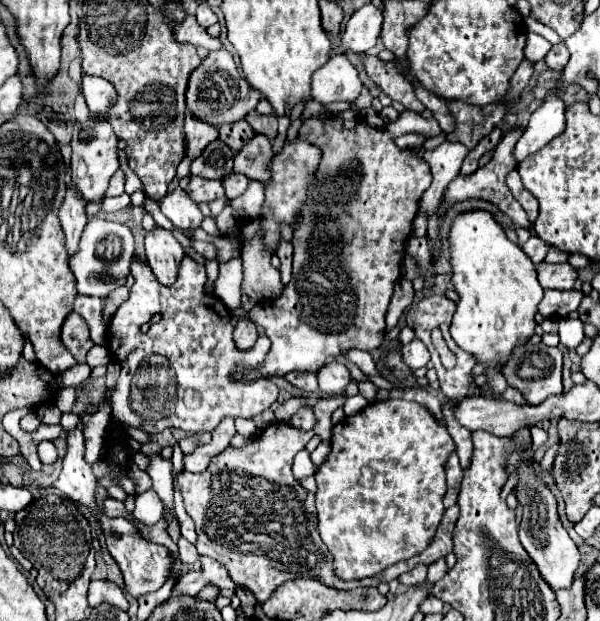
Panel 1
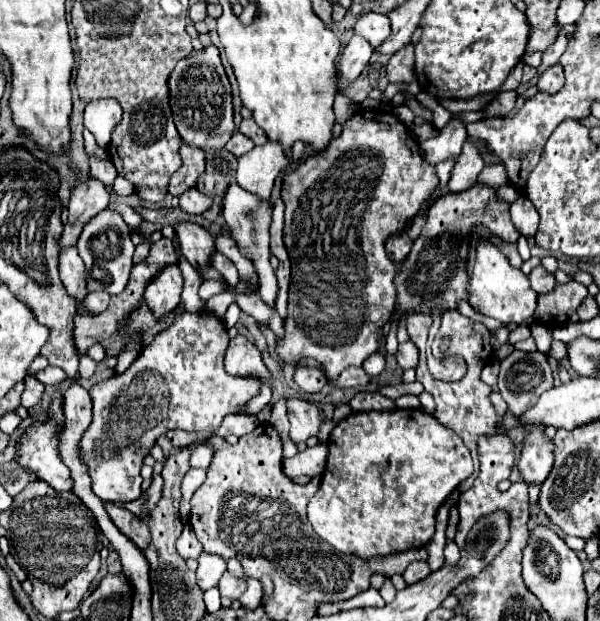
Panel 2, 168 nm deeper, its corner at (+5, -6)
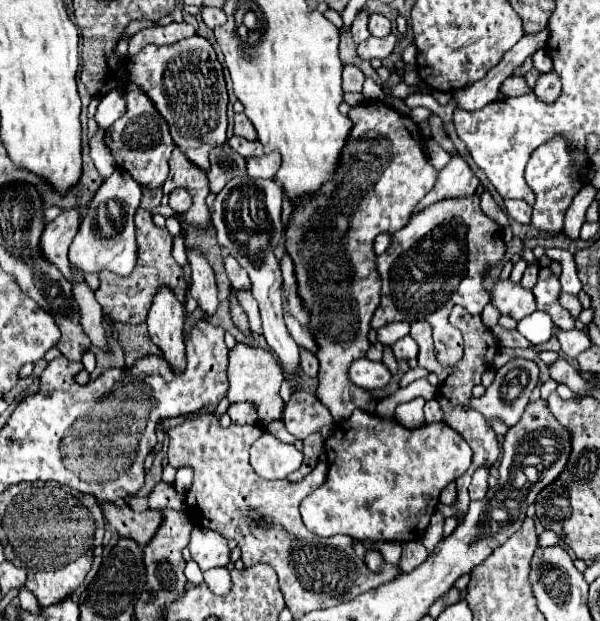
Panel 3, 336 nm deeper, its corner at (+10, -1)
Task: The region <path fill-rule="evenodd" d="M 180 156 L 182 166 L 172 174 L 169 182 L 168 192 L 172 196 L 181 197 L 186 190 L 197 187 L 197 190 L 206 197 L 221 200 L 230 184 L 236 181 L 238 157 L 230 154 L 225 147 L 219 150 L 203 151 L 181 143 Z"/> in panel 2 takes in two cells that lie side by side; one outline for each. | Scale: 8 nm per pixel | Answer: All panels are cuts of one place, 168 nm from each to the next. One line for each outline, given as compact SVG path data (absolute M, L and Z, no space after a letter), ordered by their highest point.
M181 143L180 156L182 166L172 174L168 187L169 194L176 197L181 197L186 190L196 188L199 177L206 169L206 151Z
M227 149L206 151L206 169L196 184L197 190L206 197L221 200L232 182L236 181L238 157Z

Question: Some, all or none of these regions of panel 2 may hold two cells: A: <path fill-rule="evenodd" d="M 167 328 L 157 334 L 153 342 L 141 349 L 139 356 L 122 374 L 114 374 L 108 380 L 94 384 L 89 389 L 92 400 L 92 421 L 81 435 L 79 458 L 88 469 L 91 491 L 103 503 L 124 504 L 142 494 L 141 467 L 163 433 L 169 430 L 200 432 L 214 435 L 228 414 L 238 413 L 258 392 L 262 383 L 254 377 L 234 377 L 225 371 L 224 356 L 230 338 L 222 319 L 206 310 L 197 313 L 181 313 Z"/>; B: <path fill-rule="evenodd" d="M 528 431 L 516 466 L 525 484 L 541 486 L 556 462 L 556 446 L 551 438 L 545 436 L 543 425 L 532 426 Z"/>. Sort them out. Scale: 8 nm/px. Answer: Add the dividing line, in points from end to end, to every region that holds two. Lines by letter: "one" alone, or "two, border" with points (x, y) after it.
A: one
B: one

